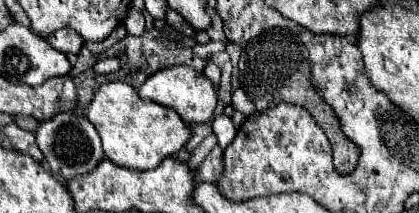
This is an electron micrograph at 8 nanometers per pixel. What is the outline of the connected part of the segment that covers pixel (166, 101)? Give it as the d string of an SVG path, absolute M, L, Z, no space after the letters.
M175 65L175 67L167 67L167 69L153 73L151 77L147 77L147 81L139 87L137 93L141 99L149 99L163 107L175 109L185 123L209 121L213 117L213 111L217 105L217 93L215 93L211 81L189 65Z

